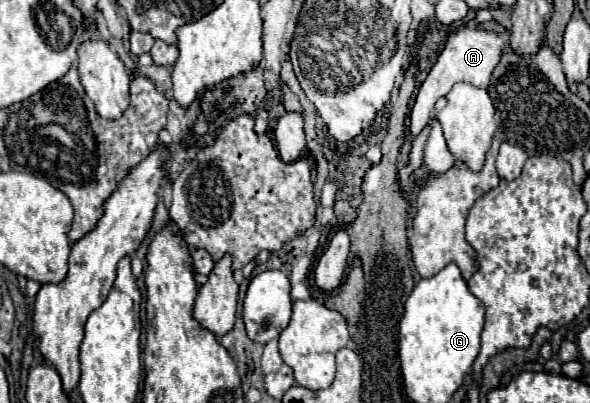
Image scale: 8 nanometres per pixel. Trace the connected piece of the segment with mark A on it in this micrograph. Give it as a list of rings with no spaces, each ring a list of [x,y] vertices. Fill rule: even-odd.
[[[470,25],[470,27],[460,27],[454,35],[450,35],[440,57],[436,59],[434,67],[430,69],[426,81],[422,83],[422,87],[416,95],[416,103],[410,113],[410,133],[416,137],[426,127],[428,119],[434,115],[434,103],[442,95],[446,95],[454,83],[468,81],[476,87],[488,87],[490,79],[492,79],[492,71],[500,63],[502,51],[504,51],[504,41],[494,31],[484,31],[484,29]]]

